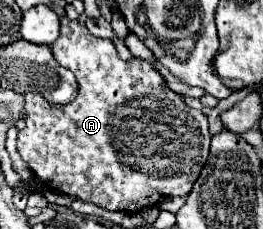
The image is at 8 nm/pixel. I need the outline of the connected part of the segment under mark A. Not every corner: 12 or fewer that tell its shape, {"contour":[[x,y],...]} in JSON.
{"contour":[[61,17],[79,95],[25,95],[17,149],[55,191],[137,213],[187,197],[207,117]]}

